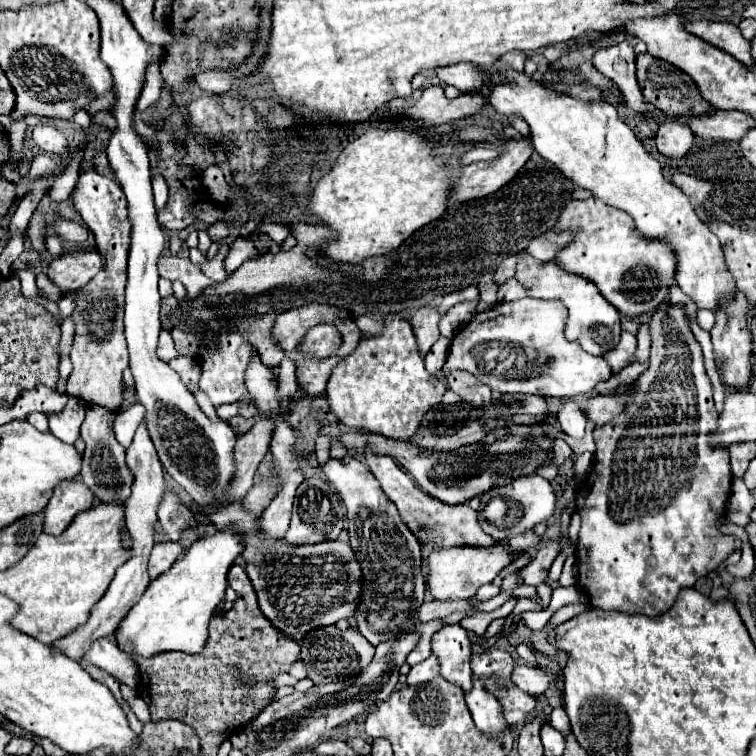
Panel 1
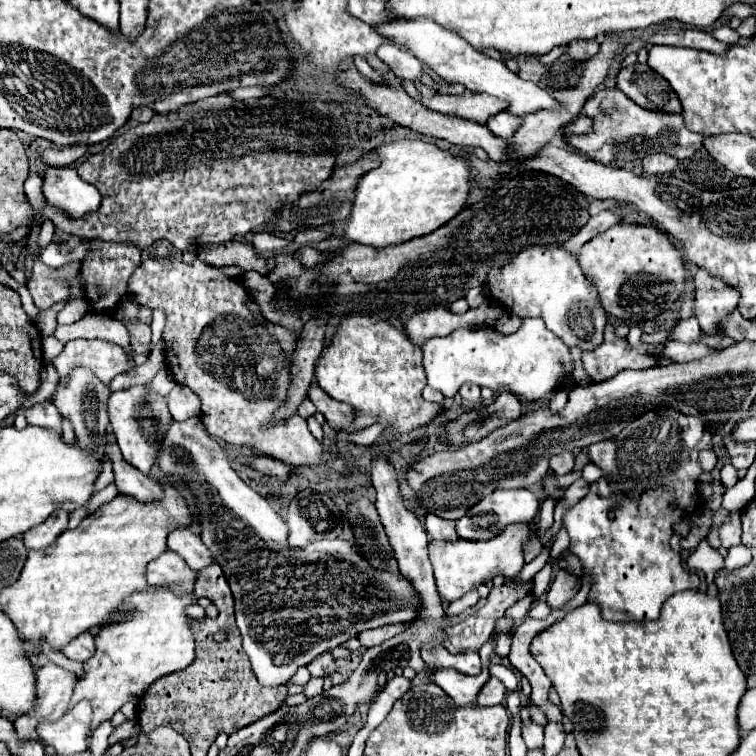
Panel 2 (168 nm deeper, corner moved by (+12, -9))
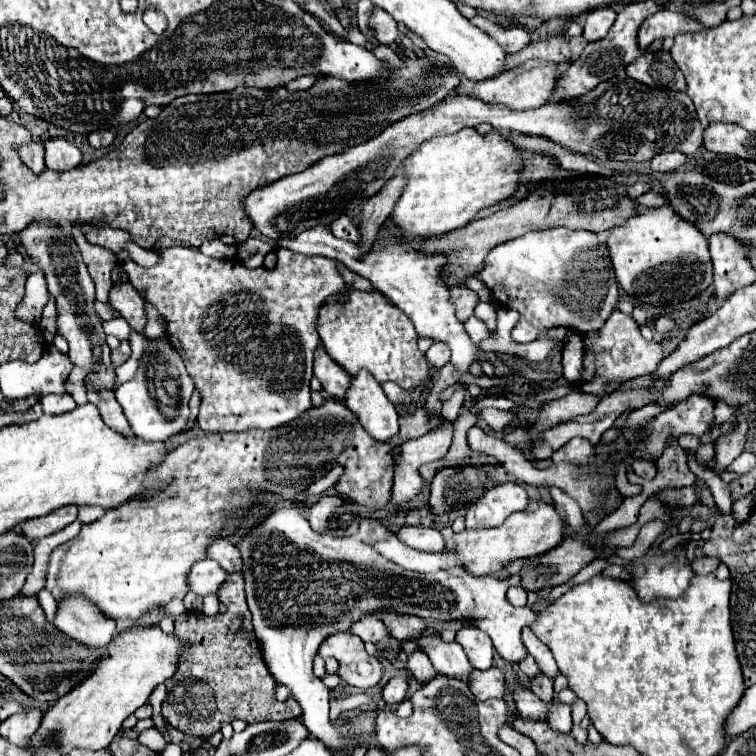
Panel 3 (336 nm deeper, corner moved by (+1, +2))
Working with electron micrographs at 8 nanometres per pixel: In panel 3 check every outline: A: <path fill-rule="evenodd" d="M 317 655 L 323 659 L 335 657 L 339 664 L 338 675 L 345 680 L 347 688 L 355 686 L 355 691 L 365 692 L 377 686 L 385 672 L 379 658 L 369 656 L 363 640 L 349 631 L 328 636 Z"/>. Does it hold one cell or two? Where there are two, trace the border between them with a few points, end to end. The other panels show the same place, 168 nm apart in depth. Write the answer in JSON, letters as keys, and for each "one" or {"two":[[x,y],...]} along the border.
{"A":"one"}

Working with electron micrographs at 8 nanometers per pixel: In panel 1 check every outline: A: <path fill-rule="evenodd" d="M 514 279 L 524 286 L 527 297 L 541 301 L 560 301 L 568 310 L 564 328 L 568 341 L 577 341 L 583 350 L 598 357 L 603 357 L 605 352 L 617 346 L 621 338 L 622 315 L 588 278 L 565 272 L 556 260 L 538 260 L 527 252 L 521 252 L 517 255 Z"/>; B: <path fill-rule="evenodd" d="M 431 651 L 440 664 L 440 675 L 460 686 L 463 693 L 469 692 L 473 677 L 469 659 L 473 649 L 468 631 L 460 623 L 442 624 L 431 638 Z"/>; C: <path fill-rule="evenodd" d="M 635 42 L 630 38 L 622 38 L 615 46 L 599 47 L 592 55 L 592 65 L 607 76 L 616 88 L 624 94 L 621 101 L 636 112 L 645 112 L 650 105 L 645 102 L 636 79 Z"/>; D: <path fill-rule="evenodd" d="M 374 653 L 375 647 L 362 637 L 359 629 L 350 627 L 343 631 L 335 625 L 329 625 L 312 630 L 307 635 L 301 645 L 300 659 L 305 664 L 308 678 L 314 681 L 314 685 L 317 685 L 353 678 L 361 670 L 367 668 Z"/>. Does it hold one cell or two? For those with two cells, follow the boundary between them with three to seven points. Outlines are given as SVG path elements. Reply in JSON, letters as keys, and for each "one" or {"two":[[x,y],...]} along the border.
{"A":"one","B":"one","C":"one","D":"one"}

